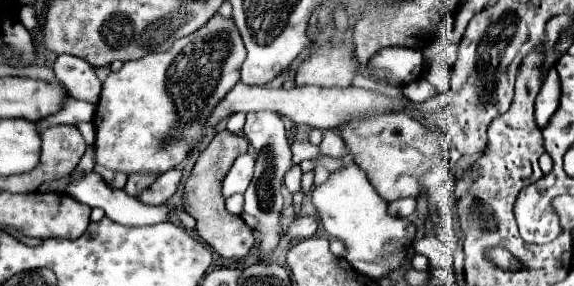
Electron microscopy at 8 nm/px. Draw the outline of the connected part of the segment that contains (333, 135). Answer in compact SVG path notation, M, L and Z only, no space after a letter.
M325 129L323 131L323 141L319 145L321 153L327 155L327 157L343 157L347 153L347 147L345 147L345 141L341 139L341 133L339 129Z

